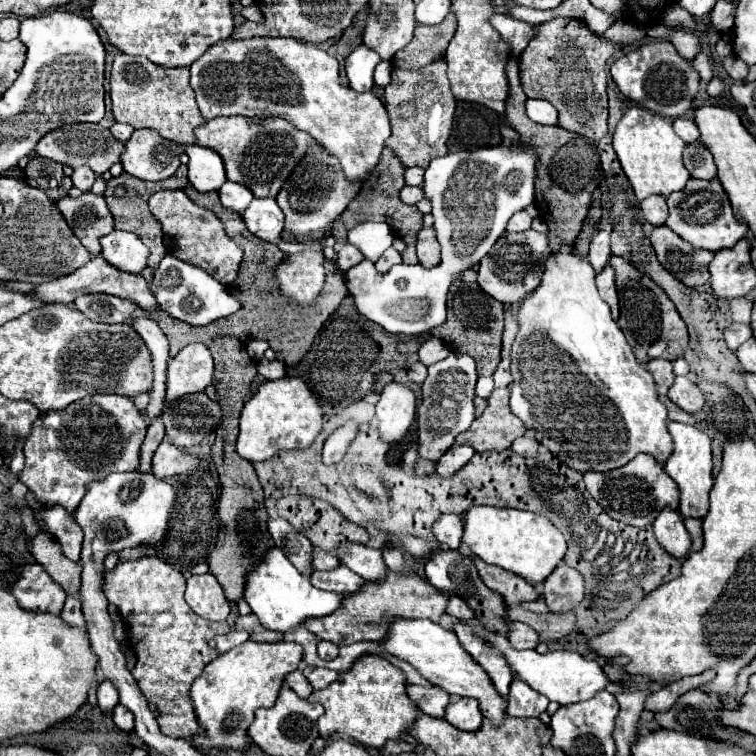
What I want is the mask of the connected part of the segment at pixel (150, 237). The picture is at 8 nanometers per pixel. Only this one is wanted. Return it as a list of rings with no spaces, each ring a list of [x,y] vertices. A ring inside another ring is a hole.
[[[179,165],[177,173],[165,181],[157,181],[157,183],[147,183],[147,181],[141,181],[141,179],[135,179],[135,177],[129,177],[127,173],[121,173],[119,177],[113,177],[109,183],[107,183],[107,189],[105,189],[105,199],[107,199],[107,205],[115,217],[115,229],[121,229],[121,231],[133,231],[147,247],[149,247],[149,259],[147,259],[147,265],[151,269],[157,269],[159,261],[165,257],[167,249],[163,245],[163,229],[161,229],[161,223],[151,215],[149,207],[147,207],[147,199],[149,195],[161,191],[161,189],[181,189],[185,187],[189,181],[187,181],[187,165]],[[117,187],[125,187],[125,195],[123,197],[117,197],[115,195],[115,189]]]

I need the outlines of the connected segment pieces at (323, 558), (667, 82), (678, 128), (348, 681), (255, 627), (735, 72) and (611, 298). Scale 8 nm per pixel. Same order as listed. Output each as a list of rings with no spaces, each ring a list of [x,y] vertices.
[[[315,549],[313,551],[313,569],[315,571],[329,571],[329,569],[337,569],[339,563],[337,563],[337,557],[331,555],[331,553],[325,553],[321,549]]]
[[[669,41],[647,43],[637,51],[619,57],[611,65],[611,77],[625,97],[663,117],[681,117],[691,107],[699,89],[699,73],[689,61],[679,57]]]
[[[675,119],[673,121],[675,133],[685,141],[685,143],[695,143],[699,141],[699,129],[691,119]]]
[[[373,653],[361,655],[361,659],[357,659],[349,671],[339,673],[337,681],[329,687],[313,691],[309,701],[325,707],[325,713],[317,721],[323,739],[341,735],[373,749],[381,749],[389,739],[399,739],[419,715],[417,703],[409,701],[405,691],[405,673]]]
[[[253,613],[247,615],[247,617],[239,617],[237,623],[235,623],[235,629],[247,631],[247,633],[251,635],[251,637],[249,637],[251,641],[269,641],[269,643],[271,643],[271,641],[279,641],[279,639],[283,639],[281,633],[265,629]]]
[[[727,55],[723,59],[723,69],[727,71],[727,75],[735,81],[743,81],[747,77],[747,71],[749,71],[749,65],[745,65],[739,57],[735,55]]]
[[[605,265],[603,271],[597,275],[597,289],[603,297],[603,301],[609,303],[613,319],[619,317],[619,299],[617,299],[617,289],[615,289],[615,273],[611,265]]]

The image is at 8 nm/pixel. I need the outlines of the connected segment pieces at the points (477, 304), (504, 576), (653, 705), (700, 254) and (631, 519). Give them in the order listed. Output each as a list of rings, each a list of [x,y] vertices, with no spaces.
[[[465,269],[459,277],[455,277],[449,295],[447,295],[447,321],[445,337],[447,345],[455,353],[467,353],[477,363],[479,375],[493,375],[501,359],[501,335],[503,335],[503,303],[485,295],[477,285],[477,277],[473,269]]]
[[[475,557],[473,561],[475,561],[477,569],[479,569],[479,575],[481,575],[483,583],[491,591],[499,593],[507,607],[521,605],[525,601],[535,601],[539,597],[537,589],[531,583],[527,583],[525,579],[521,579],[521,577],[501,569],[501,567],[493,567],[493,565],[485,563],[485,561],[481,561],[479,557]]]
[[[707,669],[707,671],[699,673],[699,675],[677,679],[677,681],[673,681],[673,683],[665,685],[663,689],[659,689],[657,693],[651,693],[649,699],[647,699],[647,703],[645,703],[645,709],[653,711],[653,713],[665,711],[665,709],[669,709],[683,693],[707,685],[709,681],[713,681],[713,677],[715,677],[715,671],[713,671],[713,669]]]
[[[667,225],[653,229],[651,243],[659,263],[685,285],[701,287],[709,281],[709,263],[715,253],[689,245]]]
[[[639,453],[633,461],[629,461],[619,469],[587,471],[583,473],[583,481],[589,495],[603,507],[603,511],[611,519],[631,527],[639,527],[639,529],[649,527],[663,507],[671,507],[671,509],[679,507],[677,483],[665,473],[661,463],[657,463],[653,457],[645,453]]]

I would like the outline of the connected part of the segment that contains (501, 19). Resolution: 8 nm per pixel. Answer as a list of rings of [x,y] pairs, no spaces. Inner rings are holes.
[[[505,13],[493,15],[491,23],[493,23],[493,27],[497,27],[497,31],[503,35],[503,39],[511,43],[515,57],[519,57],[523,53],[523,49],[529,45],[531,37],[535,35],[535,25],[513,19],[511,15],[505,15]]]

